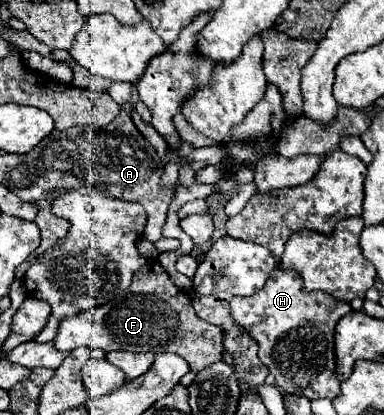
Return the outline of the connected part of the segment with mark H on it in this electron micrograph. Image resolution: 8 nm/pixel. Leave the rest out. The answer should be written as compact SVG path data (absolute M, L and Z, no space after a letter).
M276 269L262 291L250 299L234 297L230 309L234 321L258 343L258 357L276 377L278 389L290 395L300 393L308 399L338 397L340 383L334 375L334 327L340 317L352 311L348 303L322 291L304 293L302 279L296 271Z

